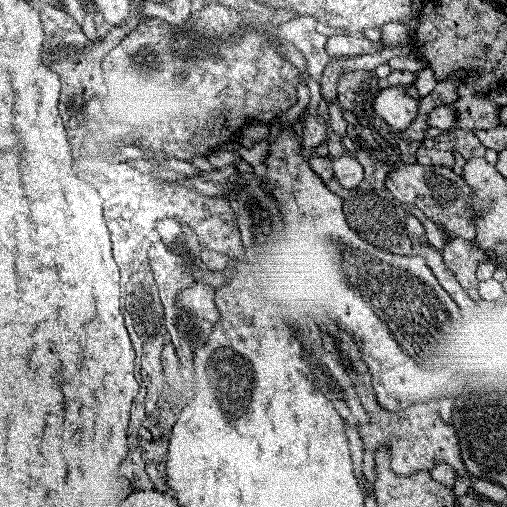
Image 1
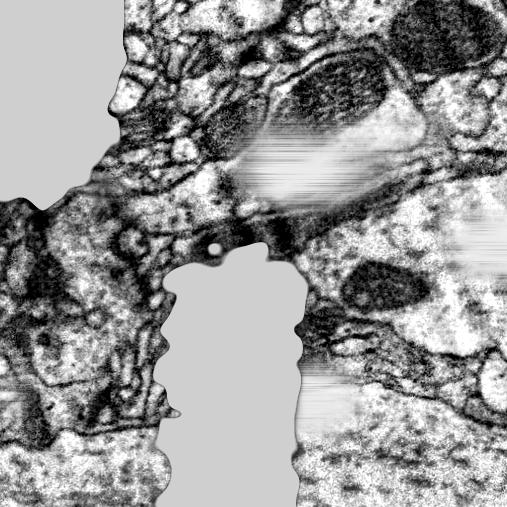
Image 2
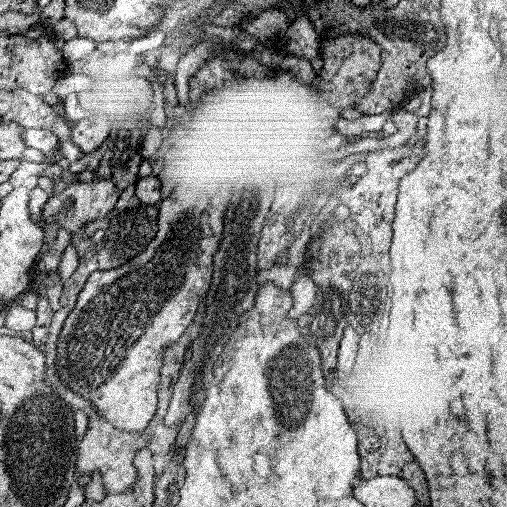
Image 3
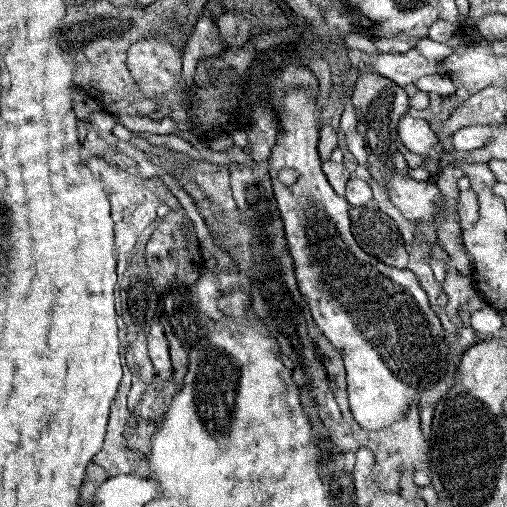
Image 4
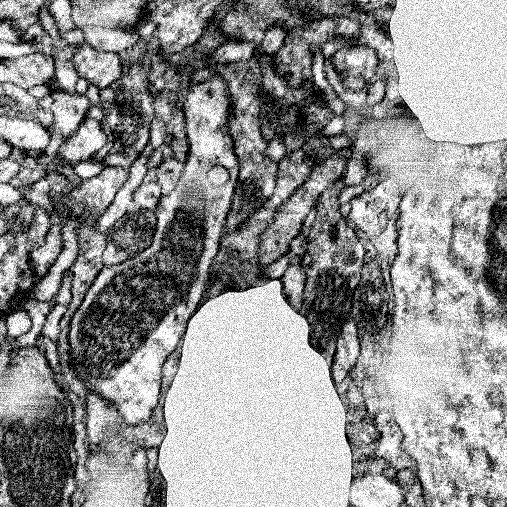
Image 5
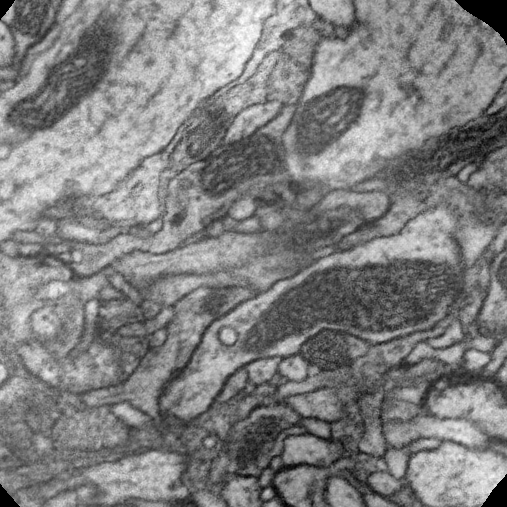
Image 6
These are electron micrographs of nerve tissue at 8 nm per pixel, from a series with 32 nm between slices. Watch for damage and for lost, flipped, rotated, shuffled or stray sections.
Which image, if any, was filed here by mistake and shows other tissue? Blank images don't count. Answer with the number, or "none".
none

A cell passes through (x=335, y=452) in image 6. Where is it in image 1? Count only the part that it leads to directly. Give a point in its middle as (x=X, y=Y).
(x=393, y=107)

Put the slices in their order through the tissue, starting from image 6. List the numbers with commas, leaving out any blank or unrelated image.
6, 5, 4, 3, 2, 1

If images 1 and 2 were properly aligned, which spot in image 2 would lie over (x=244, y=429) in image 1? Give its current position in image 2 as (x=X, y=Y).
(x=427, y=279)

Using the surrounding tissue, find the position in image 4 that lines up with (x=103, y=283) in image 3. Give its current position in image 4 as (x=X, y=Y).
(x=403, y=283)

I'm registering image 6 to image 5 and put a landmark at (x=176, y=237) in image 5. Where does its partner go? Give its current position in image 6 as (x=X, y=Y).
(x=300, y=318)

